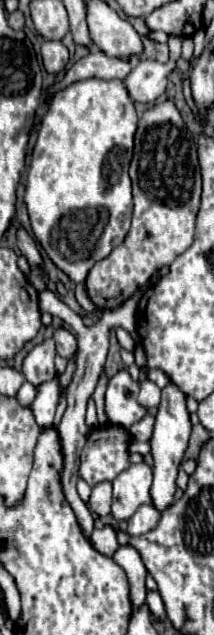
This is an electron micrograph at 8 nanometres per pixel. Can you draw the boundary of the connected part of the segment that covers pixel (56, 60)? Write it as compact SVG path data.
M48 40L42 44L42 60L48 72L60 72L68 64L68 48L62 42Z

